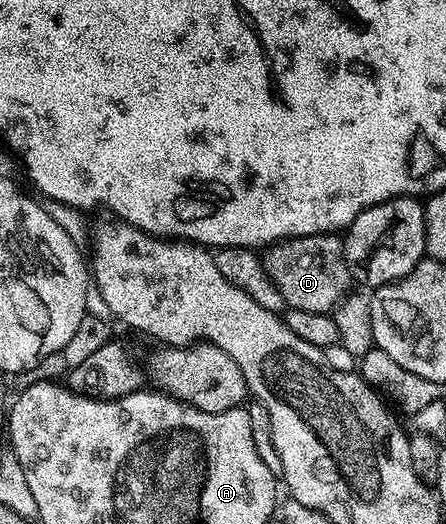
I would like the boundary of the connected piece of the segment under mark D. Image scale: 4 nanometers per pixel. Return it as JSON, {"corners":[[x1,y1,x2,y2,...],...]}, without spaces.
{"corners":[[317,233,307,237,291,237,285,241,279,241,265,250,264,260,270,278,276,283,276,287,280,287,280,295,284,295,289,308,333,314,338,304,351,292,350,268,344,255,343,238,338,233]]}

